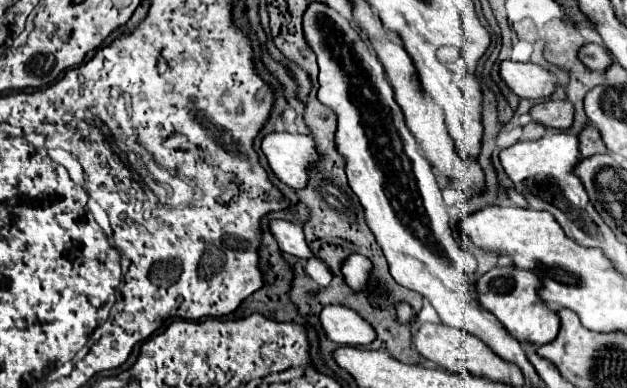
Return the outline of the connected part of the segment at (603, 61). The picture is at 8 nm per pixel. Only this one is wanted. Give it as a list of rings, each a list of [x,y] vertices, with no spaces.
[[[583,44],[579,48],[579,60],[589,68],[603,72],[611,64],[611,56],[603,44]]]

